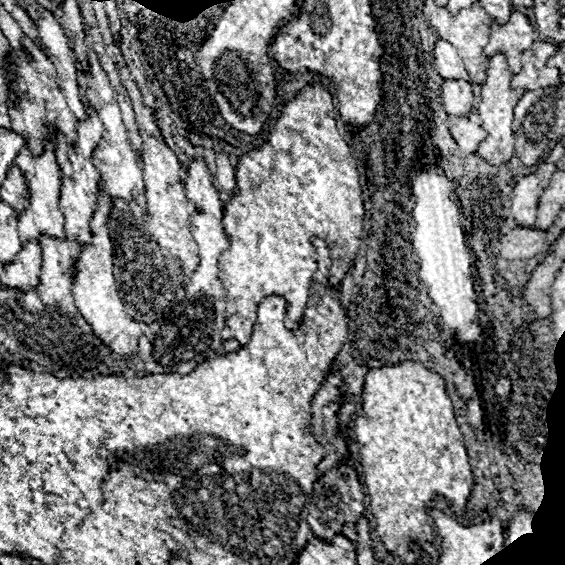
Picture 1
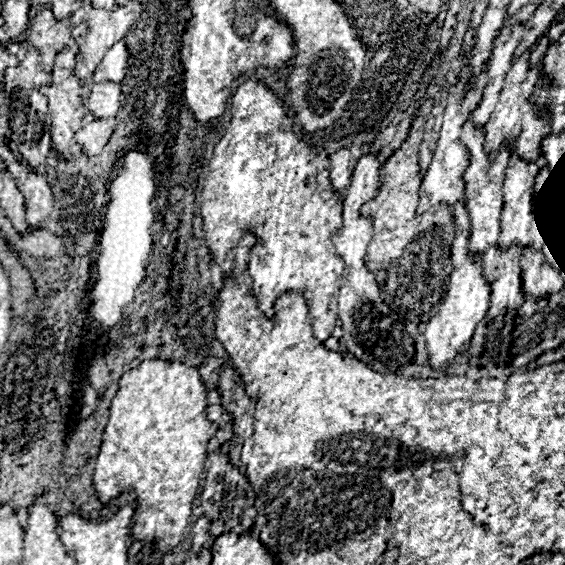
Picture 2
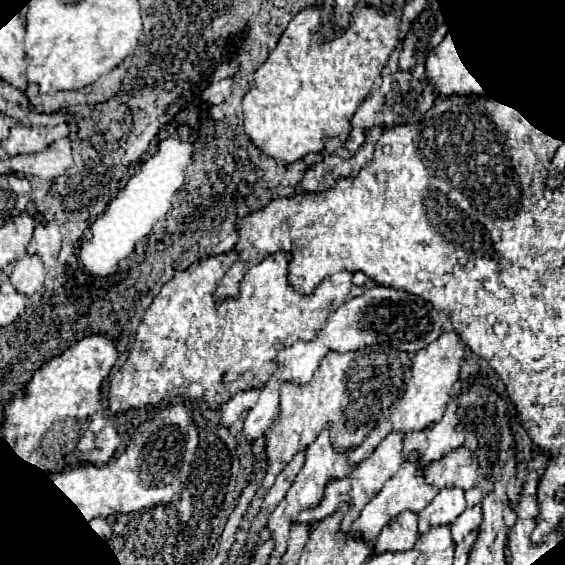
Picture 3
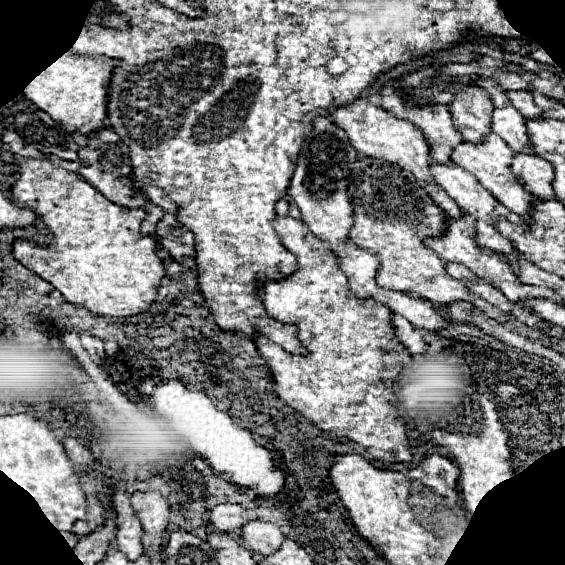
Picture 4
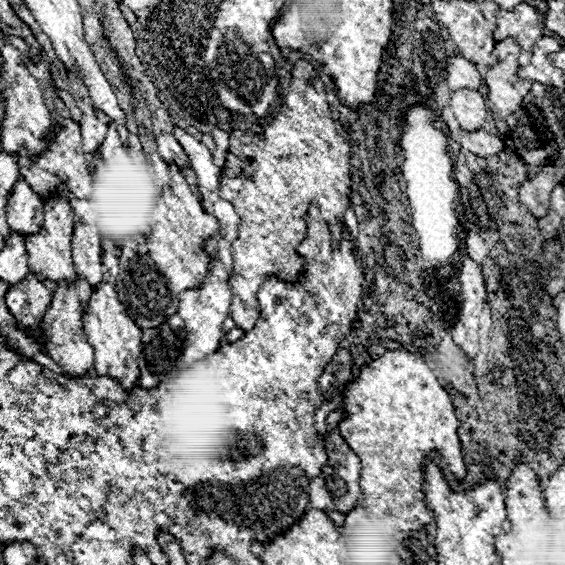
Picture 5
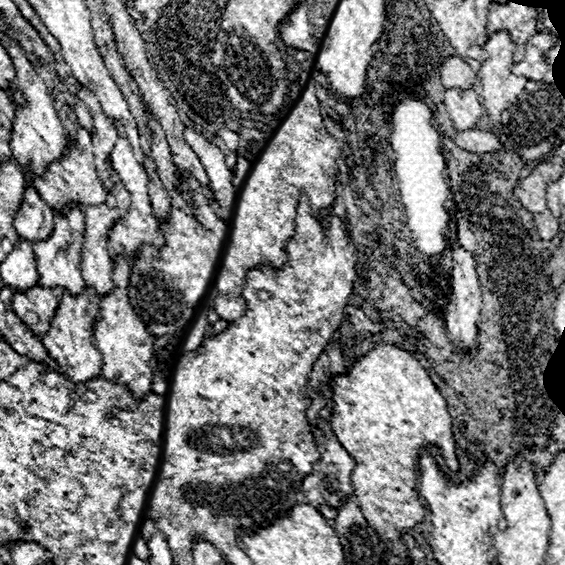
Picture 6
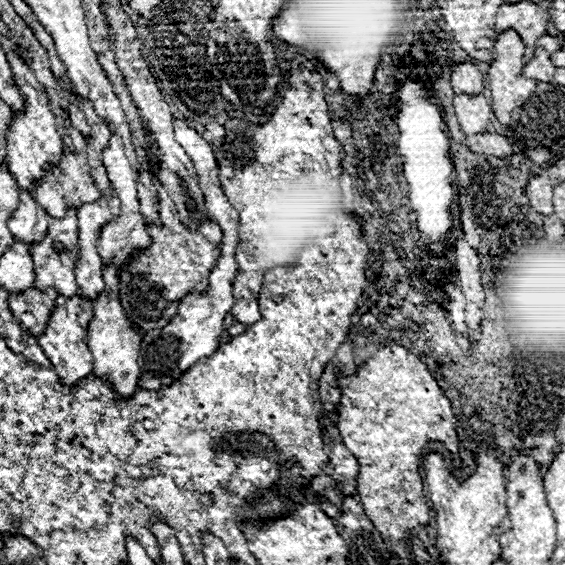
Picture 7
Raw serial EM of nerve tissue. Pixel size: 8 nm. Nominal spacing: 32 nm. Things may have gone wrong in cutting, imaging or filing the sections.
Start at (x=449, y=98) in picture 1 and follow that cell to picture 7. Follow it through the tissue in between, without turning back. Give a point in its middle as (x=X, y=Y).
(x=474, y=114)

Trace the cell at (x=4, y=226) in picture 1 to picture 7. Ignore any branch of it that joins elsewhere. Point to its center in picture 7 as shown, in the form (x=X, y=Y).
(x=15, y=272)

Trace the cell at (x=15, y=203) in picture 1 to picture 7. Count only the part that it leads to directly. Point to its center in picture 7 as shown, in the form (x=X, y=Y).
(x=28, y=223)

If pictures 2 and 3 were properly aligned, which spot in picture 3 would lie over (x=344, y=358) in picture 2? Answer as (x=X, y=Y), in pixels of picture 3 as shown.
(x=380, y=277)

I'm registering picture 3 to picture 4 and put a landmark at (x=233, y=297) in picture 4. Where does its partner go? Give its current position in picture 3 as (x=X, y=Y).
(x=266, y=233)

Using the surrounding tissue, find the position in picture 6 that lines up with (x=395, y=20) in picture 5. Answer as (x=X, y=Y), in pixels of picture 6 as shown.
(x=386, y=17)

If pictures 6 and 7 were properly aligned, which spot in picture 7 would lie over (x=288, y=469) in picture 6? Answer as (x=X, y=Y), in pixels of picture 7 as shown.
(x=297, y=472)

